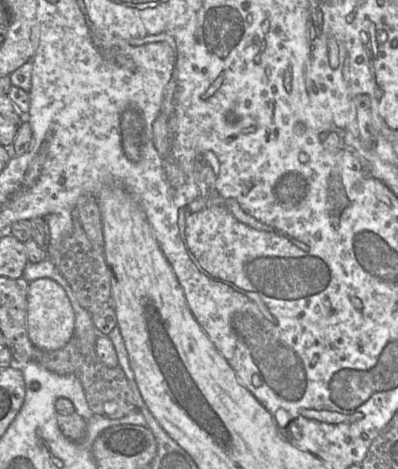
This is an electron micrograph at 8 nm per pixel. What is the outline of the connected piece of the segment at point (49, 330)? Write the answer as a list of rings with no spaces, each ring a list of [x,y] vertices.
[[[54,280],[31,281],[27,293],[28,337],[35,348],[56,351],[63,348],[74,334],[75,314],[65,290]]]

